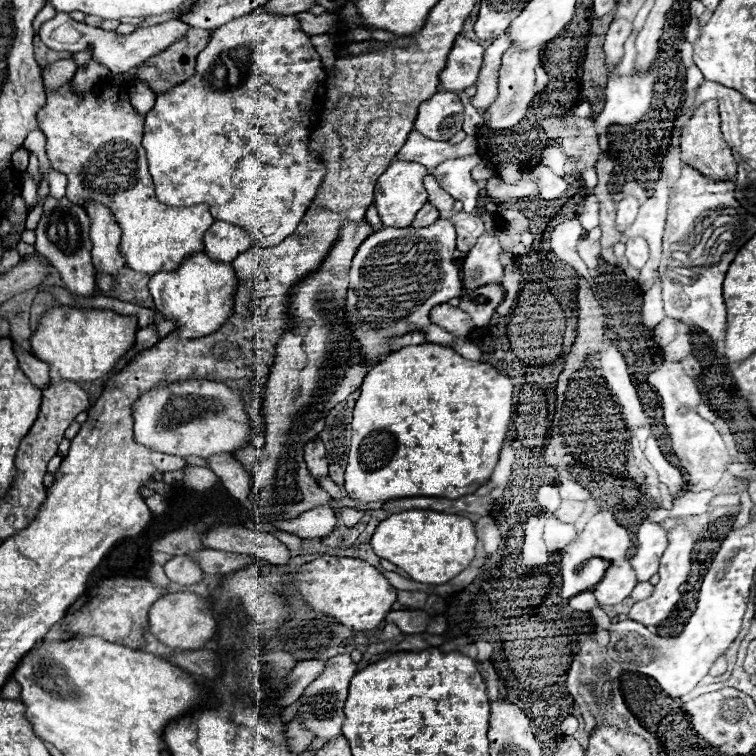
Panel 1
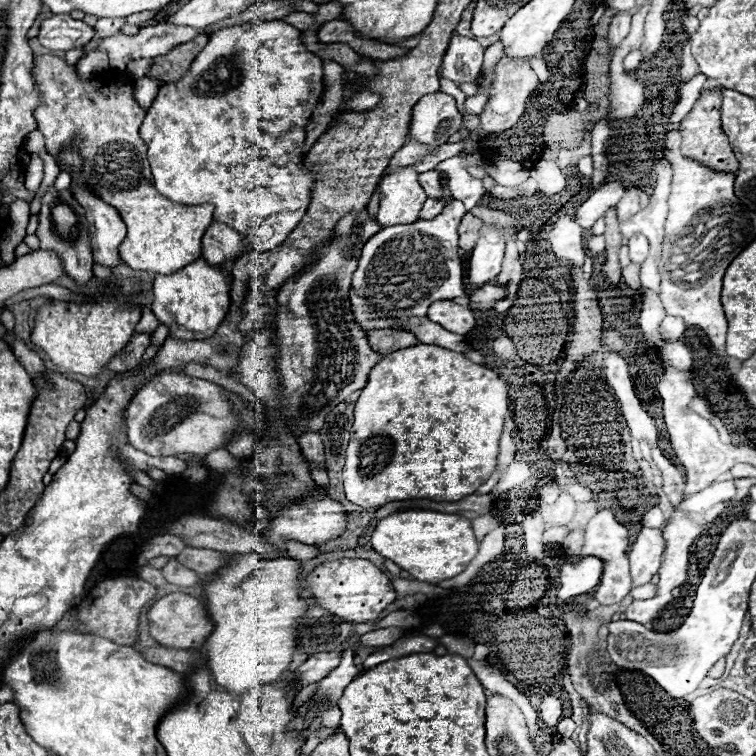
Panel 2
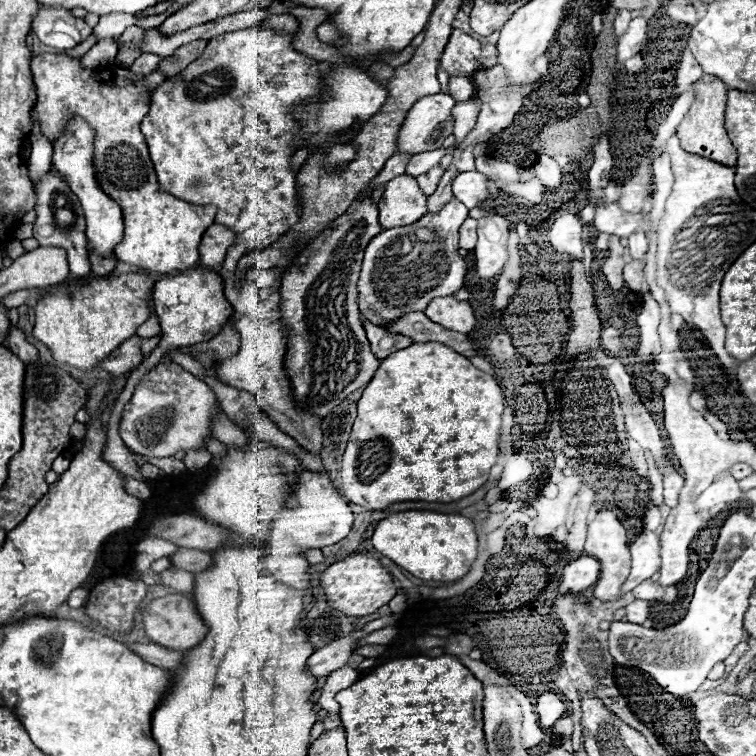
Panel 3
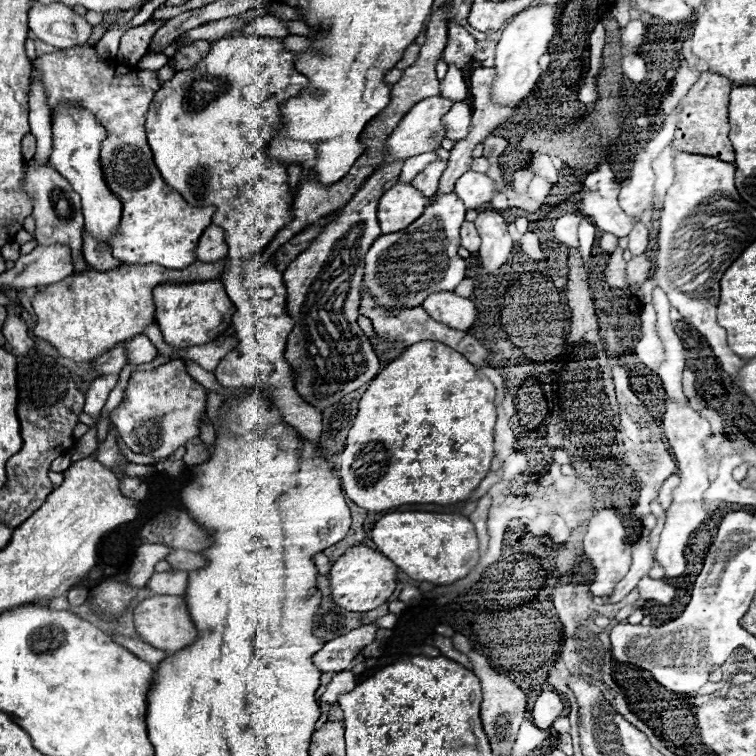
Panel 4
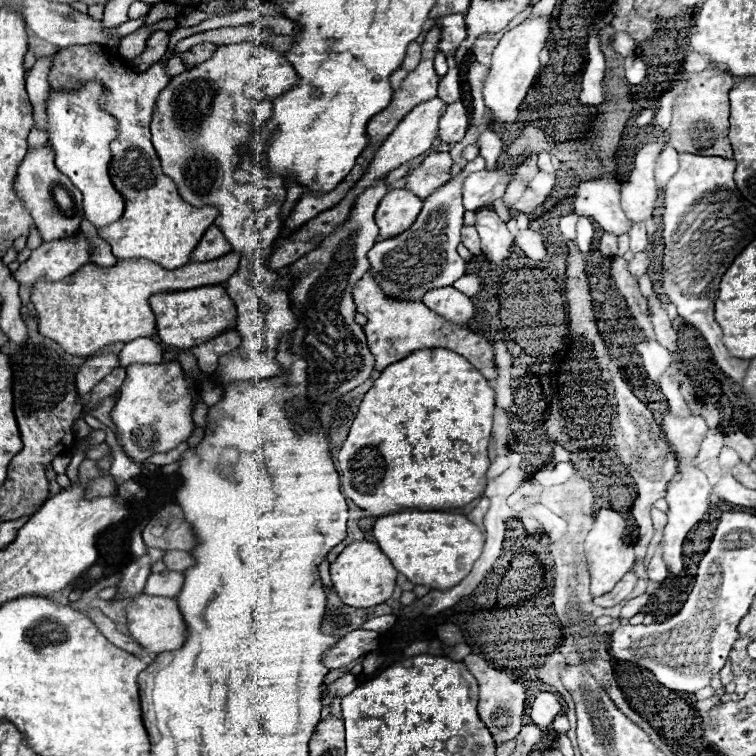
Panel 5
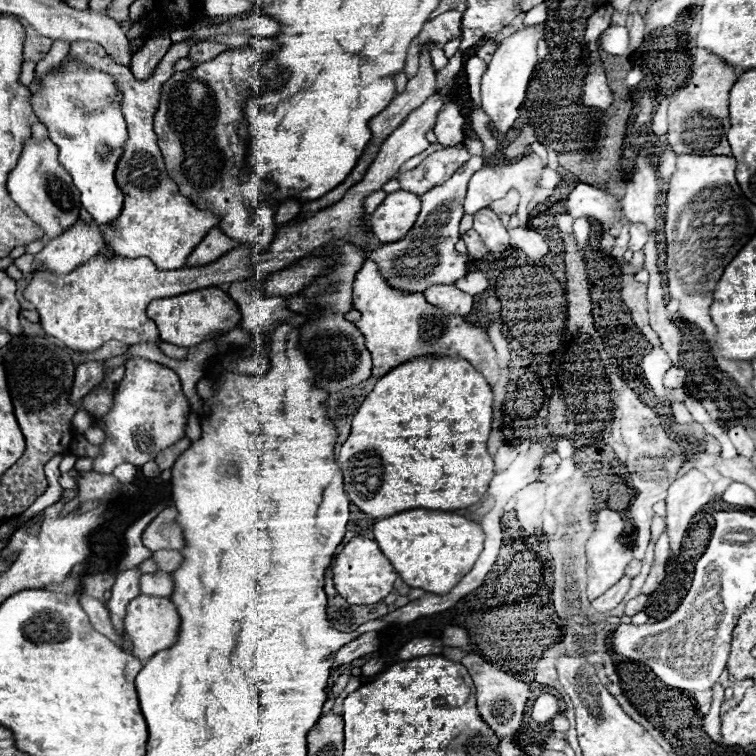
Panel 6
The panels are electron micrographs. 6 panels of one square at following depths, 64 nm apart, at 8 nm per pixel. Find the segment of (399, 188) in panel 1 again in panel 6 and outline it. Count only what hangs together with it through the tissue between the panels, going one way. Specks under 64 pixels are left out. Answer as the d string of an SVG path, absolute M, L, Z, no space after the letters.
M392 192L372 214L372 232L380 242L404 238L420 214L420 196L412 192Z

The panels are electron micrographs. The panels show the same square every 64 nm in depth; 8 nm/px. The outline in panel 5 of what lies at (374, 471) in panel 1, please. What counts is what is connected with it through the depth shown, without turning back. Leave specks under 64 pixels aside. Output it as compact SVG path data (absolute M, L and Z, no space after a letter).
M444 348L418 350L386 368L366 392L350 434L338 452L342 492L372 516L388 516L404 508L464 508L480 498L490 468L488 440L494 414L494 390L462 356Z

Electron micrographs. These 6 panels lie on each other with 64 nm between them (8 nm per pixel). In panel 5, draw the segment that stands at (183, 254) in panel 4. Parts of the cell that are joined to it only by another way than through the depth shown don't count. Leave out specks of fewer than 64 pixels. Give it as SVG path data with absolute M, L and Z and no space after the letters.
M100 44L68 46L56 54L48 82L52 88L76 88L86 80L98 78L110 90L104 96L102 108L120 122L118 142L112 142L114 158L110 162L110 178L116 190L124 196L126 208L122 218L114 226L98 230L98 236L112 246L112 254L118 260L148 258L164 268L180 268L188 264L192 250L200 242L202 234L214 224L218 212L210 206L196 208L184 202L176 184L162 172L160 158L152 146L150 114L154 112L154 102L160 90L168 84L168 58L150 66L146 74L134 74L128 64L112 58L114 56L104 54L104 46Z

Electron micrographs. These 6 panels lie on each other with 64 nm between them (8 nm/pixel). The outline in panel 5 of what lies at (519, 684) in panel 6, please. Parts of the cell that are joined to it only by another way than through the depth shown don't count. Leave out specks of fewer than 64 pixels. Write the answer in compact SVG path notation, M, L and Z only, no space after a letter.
M468 654L464 660L466 668L474 674L474 678L478 680L478 714L484 720L484 724L488 726L490 734L494 736L496 744L500 746L506 740L512 740L518 736L520 728L522 728L522 716L524 716L524 700L526 700L526 688L520 682L514 682L514 678L510 678L506 672L500 672L496 668L490 668L486 664L486 660L482 660L476 654Z

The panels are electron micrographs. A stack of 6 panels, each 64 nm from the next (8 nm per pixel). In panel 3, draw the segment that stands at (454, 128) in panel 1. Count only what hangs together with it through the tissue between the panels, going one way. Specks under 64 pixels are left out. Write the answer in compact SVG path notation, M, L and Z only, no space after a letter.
M442 92L420 98L404 118L398 134L396 154L420 154L440 148L444 138L452 134L454 122L450 118L450 110L454 104L456 100Z

